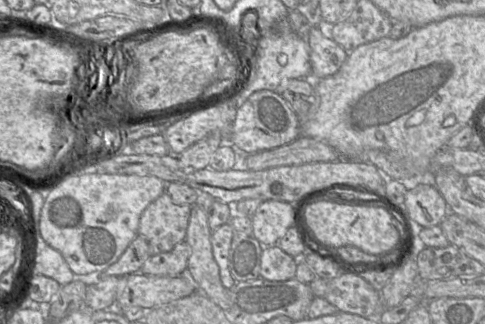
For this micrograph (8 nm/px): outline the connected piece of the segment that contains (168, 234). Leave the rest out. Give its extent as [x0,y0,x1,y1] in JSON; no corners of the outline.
[138,192,191,255]

